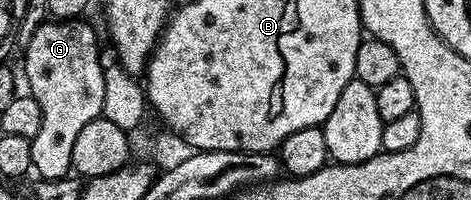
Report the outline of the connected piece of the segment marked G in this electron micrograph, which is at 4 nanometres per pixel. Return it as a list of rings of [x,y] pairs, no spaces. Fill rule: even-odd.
[[[46,20],[31,34],[23,50],[26,89],[41,104],[41,132],[31,139],[33,170],[43,180],[65,178],[72,173],[71,157],[77,132],[103,112],[105,62],[99,59],[99,38],[85,20]]]

